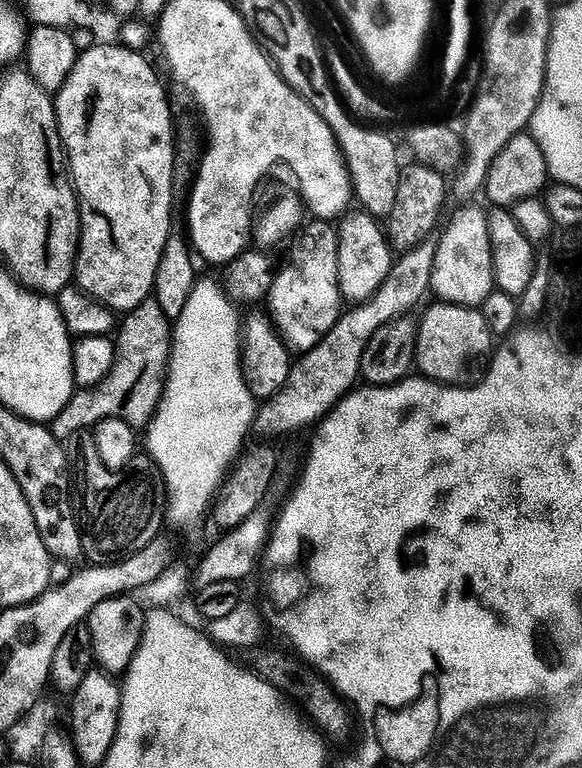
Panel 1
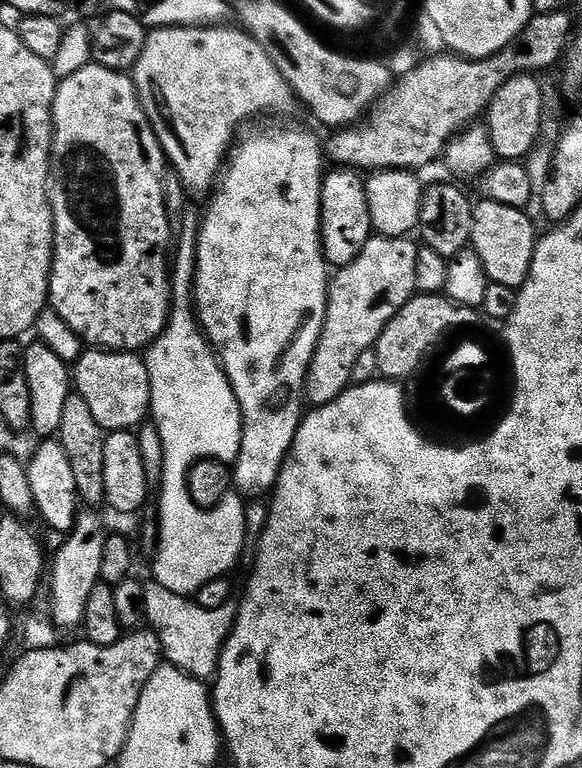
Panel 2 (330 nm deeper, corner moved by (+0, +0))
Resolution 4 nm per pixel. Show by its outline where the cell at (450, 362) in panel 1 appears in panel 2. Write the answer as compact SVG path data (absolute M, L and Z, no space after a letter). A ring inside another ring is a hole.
M444 294L413 296L406 306L402 306L402 310L398 310L398 314L394 314L378 338L374 351L378 358L379 375L392 382L404 382L407 376L415 377L422 366L420 356L424 356L424 352L428 352L428 348L432 348L432 344L448 332L448 328L467 322L472 315L473 309L453 304Z

